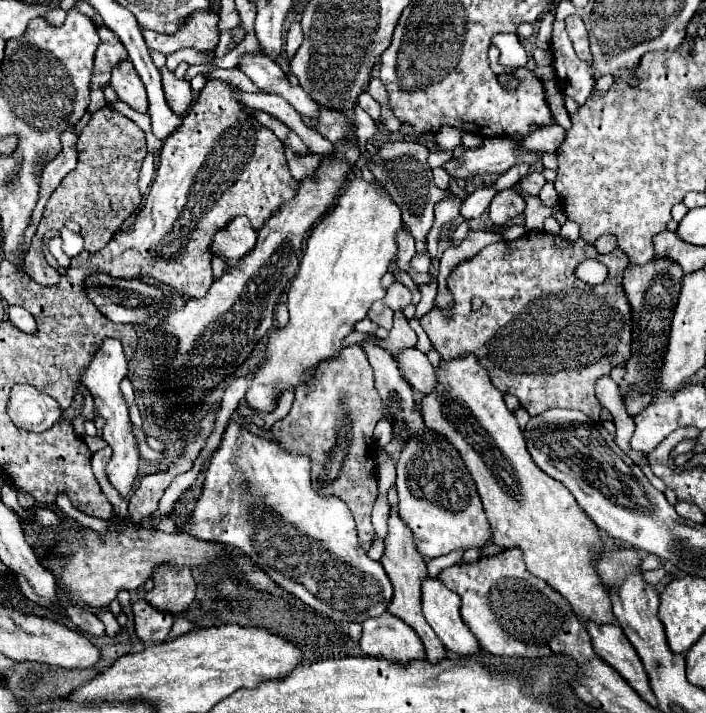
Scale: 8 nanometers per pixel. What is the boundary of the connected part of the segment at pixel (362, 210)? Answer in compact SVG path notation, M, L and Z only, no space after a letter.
M354 177L348 181L348 187L340 193L336 205L320 219L306 241L300 269L288 289L290 321L284 329L272 331L266 349L266 363L254 373L244 403L258 411L272 411L276 393L282 393L288 387L296 387L298 383L306 381L302 377L304 369L316 367L320 361L338 355L338 351L342 349L342 339L352 331L354 323L364 319L370 305L386 295L386 291L380 287L380 279L398 251L396 233L402 229L402 225L404 223L400 207L390 199L390 193L382 189L378 181L366 181L362 177Z

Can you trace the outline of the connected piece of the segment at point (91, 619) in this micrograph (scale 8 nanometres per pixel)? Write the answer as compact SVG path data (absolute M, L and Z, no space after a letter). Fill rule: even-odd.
M66 605L68 617L72 617L72 623L80 629L80 633L88 633L92 637L104 637L104 623L88 609L82 609L80 605Z

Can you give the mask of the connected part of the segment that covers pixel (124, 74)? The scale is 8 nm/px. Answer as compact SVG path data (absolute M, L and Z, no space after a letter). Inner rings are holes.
M128 59L118 63L118 67L114 67L110 77L110 87L116 91L118 99L128 103L134 111L140 113L148 111L146 91L142 87L142 81L138 79L138 73L134 71L134 65Z

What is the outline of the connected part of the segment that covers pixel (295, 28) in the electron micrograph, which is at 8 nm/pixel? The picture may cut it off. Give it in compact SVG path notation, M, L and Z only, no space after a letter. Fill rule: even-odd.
M296 21L296 23L290 25L288 35L286 35L286 55L288 55L288 59L290 59L290 57L296 53L296 49L302 45L302 39L304 39L302 27L300 27L300 23Z

